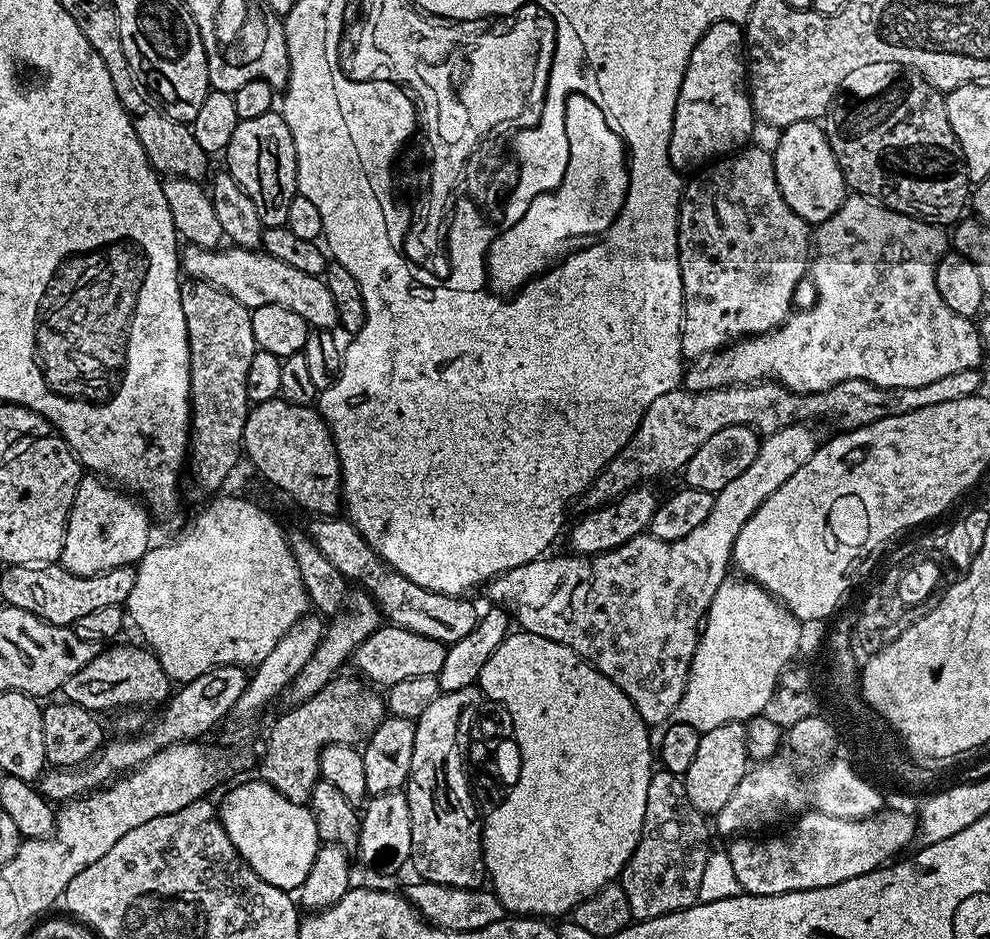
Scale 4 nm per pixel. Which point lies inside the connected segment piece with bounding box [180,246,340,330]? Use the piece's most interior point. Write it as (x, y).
(255, 278)

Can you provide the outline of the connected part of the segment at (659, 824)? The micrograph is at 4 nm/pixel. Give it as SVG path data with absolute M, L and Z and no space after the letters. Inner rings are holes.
M653 771L650 786L646 790L646 814L642 822L642 834L634 854L621 870L618 883L630 902L633 921L662 918L671 912L681 912L700 899L700 887L706 870L706 858L710 824L705 816L686 798L686 786L673 772Z

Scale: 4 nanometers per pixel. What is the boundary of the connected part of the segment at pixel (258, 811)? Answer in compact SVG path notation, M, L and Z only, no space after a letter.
M253 778L225 794L224 801L219 801L218 815L230 842L234 842L238 854L258 878L287 893L298 890L306 882L306 874L310 874L310 866L322 846L307 803L294 802L274 786Z

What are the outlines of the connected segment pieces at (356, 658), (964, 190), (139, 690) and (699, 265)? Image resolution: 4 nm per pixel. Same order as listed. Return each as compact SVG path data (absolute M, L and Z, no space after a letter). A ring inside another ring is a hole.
M385 623L356 647L351 663L356 664L355 671L365 681L376 686L391 686L402 682L402 678L414 678L418 674L439 676L447 653L446 645L434 638L422 638L422 634L414 634L410 630L402 630L396 624Z
M904 74L885 92L853 108L844 109L840 102L833 103L822 118L822 127L824 137L830 142L830 150L834 150L834 158L844 175L845 185L853 193L869 197L895 212L925 220L927 224L955 225L969 207L970 181L958 138L954 138L954 130L946 114L944 98L945 93L939 92L924 77Z
M113 643L100 650L92 661L66 679L62 695L64 694L63 699L67 703L77 704L97 714L105 714L104 712L115 713L133 706L144 706L140 704L163 705L171 697L174 691L173 681L169 680L166 670L160 668L156 655L147 647L135 648L132 644L120 643Z
M745 146L723 158L717 159L715 162L709 163L703 170L697 171L691 177L692 181L685 183L682 188L682 195L680 197L680 217L678 218L678 226L676 227L676 237L678 238L678 266L682 274L682 298L684 299L684 317L682 318L682 350L685 357L689 361L699 360L702 356L709 356L712 352L719 352L721 348L729 347L736 343L737 340L742 340L750 336L761 336L764 332L773 332L779 324L784 323L788 319L790 313L793 311L792 299L796 296L796 287L800 283L805 283L806 277L810 272L810 249L814 244L814 236L810 231L808 221L803 220L798 214L794 214L794 210L790 210L790 206L786 206L786 198L782 198L782 190L778 190L778 178L774 170L774 156L753 146Z

